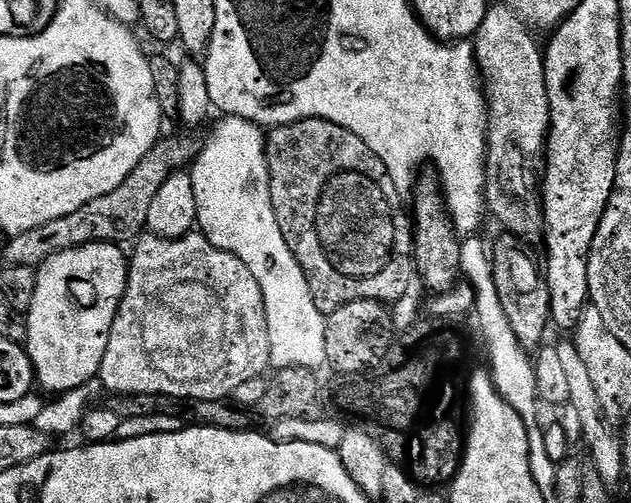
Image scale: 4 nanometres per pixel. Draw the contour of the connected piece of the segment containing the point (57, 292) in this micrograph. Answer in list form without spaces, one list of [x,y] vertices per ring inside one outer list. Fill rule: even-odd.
[[[83,244],[81,248],[54,254],[40,265],[36,273],[36,289],[26,313],[28,344],[26,351],[32,360],[34,380],[52,394],[74,391],[100,375],[102,358],[106,354],[108,335],[120,309],[128,285],[129,257],[118,244]]]

